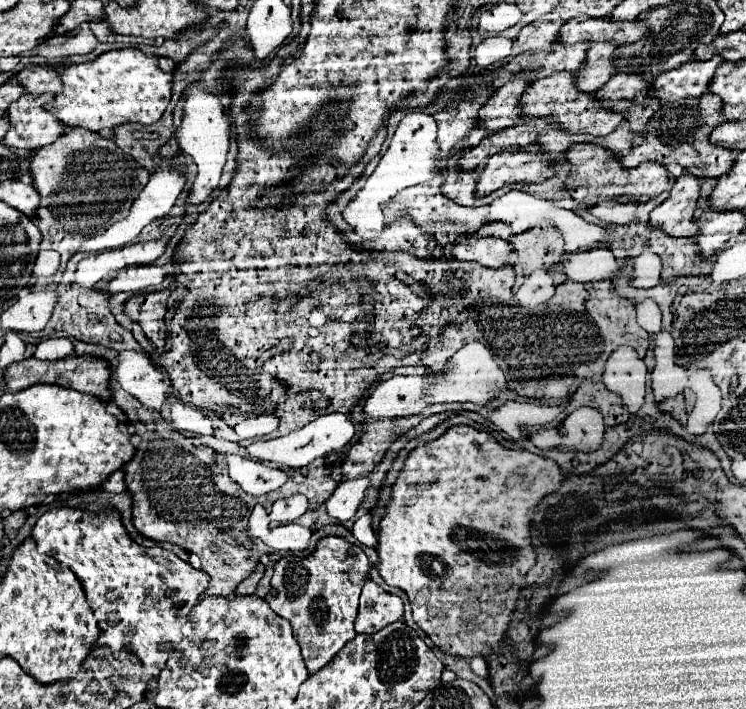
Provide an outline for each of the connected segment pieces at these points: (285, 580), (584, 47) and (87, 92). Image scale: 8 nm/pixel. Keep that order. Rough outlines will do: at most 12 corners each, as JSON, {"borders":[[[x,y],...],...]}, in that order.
{"borders":[[[322,537],[274,565],[264,599],[310,673],[356,637],[370,563]],[[590,41],[562,45],[562,69],[584,67]],[[140,49],[58,69],[50,113],[88,131],[150,125],[172,75]]]}

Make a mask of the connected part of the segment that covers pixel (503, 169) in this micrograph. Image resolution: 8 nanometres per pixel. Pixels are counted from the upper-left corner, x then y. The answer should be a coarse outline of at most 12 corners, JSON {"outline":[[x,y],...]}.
{"outline":[[538,143],[486,161],[476,193],[542,183],[558,171]]}

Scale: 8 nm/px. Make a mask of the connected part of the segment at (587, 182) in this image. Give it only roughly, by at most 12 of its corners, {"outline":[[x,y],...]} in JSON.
{"outline":[[578,143],[566,151],[570,195],[598,205],[620,195],[658,197],[668,169],[644,161],[622,169],[606,147]]}

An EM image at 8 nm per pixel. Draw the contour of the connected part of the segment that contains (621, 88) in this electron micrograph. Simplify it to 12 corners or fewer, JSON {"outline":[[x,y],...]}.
{"outline":[[618,73],[598,89],[598,99],[636,99],[650,93],[638,73]]}

